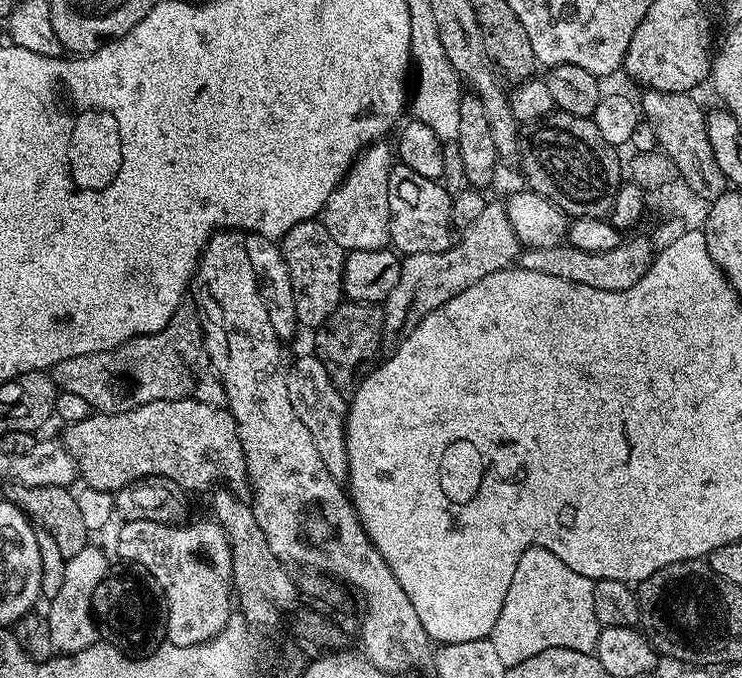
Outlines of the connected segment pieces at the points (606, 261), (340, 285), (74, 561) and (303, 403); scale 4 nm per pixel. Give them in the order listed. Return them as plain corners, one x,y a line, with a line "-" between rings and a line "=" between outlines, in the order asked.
625,239
614,250
605,252
587,252
559,244
557,248
530,248
521,251
518,257
519,267
526,270
538,270
542,274
554,274
554,278
566,278
566,282
574,282
582,286
594,286
594,290
617,292
634,286
644,276
648,267
652,265
654,249
647,239
=
319,219
303,220
282,236
282,251
290,270
290,286
294,290
297,325
315,330
338,307
344,296
344,258
346,249
330,238
330,230
=
89,546
78,550
78,554
67,557
66,578
62,581
62,590
50,598
52,604
46,609
50,626
50,642
53,649
60,654
71,654
86,650
97,643
98,629
96,617
92,614
92,595
102,582
102,578
110,571
108,556
100,548
=
314,354
300,356
293,364
291,361
286,371
286,394
290,394
290,406
294,406
294,414
298,414
306,430
310,430
310,438
314,438
314,446
318,446
318,455
322,457
322,462
326,462
326,470
330,470
336,480
347,481
348,455
344,437
346,400
331,384
330,374

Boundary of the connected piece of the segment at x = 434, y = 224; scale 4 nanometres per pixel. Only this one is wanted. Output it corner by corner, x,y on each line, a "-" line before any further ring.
396,162
392,165
392,173
388,179
388,193
390,194
388,238
391,247
397,253
441,252
454,243
454,229
450,222
452,197
440,180
422,178
422,174
414,174
410,166

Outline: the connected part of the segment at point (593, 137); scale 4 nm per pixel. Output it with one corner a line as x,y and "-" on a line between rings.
556,110
543,120
535,121
529,128
532,129
523,133
518,153
518,165
520,164
525,178
528,179
527,187
557,204
569,217
607,217
612,210
616,189
622,183
622,160
620,164
619,158
616,157
617,149
603,140
594,120

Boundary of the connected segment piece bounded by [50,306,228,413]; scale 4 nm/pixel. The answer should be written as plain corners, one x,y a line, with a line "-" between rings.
181,306
162,330
134,336
117,348
66,358
50,370
61,392
86,398
97,412
125,412
159,400
197,400
223,408
228,399
204,348
204,327
195,307

